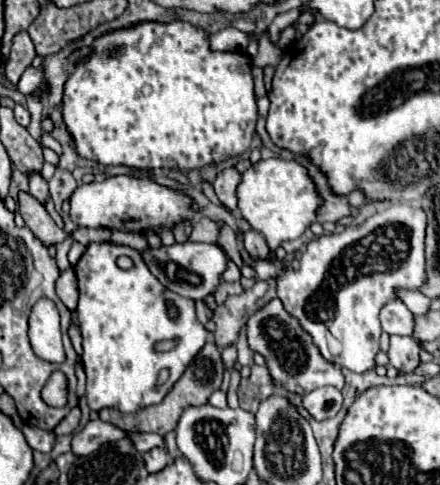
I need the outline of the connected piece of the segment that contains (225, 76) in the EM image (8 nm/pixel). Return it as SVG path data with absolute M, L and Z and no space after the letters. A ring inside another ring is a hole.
M142 22L126 30L116 30L112 34L106 34L92 44L92 56L78 62L76 70L70 74L66 86L64 86L64 120L68 130L74 136L76 152L84 158L96 160L104 166L128 166L128 168L176 168L182 172L188 172L196 166L206 166L212 162L220 162L230 156L238 156L248 150L252 142L252 134L256 128L258 108L256 108L256 96L254 96L254 82L252 82L252 62L246 54L240 52L212 52L208 48L208 38L200 28L190 26L188 22L172 22L172 24L158 24L158 22Z

